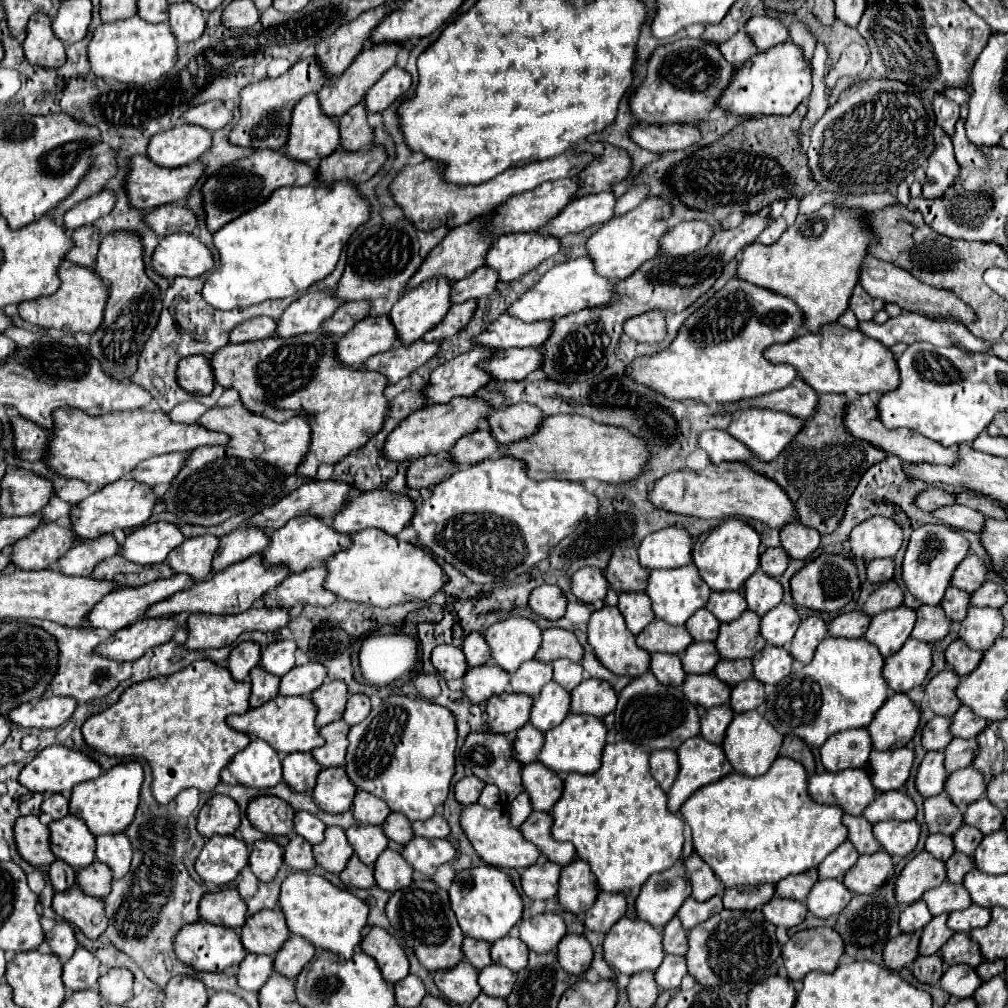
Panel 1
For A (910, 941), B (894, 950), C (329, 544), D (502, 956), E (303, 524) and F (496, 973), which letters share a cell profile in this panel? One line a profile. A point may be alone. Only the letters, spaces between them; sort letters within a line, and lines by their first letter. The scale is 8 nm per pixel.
A B
C E
D
F

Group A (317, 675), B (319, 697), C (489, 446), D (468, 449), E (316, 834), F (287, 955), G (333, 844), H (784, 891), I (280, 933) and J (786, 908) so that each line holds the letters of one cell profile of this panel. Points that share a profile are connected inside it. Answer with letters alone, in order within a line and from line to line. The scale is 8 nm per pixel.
A
B
C D
E
F
G
H
I
J

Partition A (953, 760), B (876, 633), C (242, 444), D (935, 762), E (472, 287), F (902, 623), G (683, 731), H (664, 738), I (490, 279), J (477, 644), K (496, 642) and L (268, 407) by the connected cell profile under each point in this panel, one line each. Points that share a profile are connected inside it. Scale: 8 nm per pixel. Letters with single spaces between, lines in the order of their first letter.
A
B F
C
D
E I
G H
J
K
L

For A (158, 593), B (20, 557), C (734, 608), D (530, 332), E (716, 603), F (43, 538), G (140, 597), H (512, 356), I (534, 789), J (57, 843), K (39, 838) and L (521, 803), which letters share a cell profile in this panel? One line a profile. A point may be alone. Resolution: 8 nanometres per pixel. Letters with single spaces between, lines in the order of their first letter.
A G
B F
C E
D
H
I
J
K
L

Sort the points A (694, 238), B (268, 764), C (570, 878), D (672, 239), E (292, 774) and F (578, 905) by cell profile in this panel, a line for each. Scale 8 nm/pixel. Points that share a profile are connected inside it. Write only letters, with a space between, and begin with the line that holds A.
A D
B
C F
E

